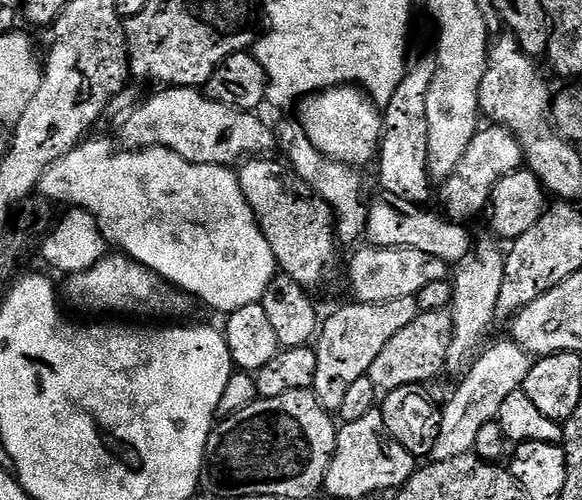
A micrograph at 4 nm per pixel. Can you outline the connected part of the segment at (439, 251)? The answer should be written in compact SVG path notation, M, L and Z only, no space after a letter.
M384 201L368 206L366 238L371 245L418 248L418 252L430 252L430 256L449 264L463 263L473 253L474 238L468 235L467 225L450 222L439 213L431 214L428 208L405 208L395 201Z

